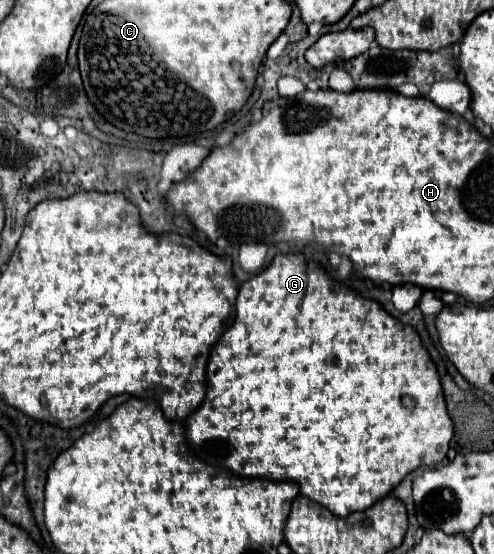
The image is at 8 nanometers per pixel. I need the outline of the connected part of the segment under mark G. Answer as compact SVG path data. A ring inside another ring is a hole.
M276 254L274 260L252 276L248 282L240 284L238 292L238 314L234 324L220 336L208 364L208 392L202 406L192 412L186 418L186 438L190 448L212 466L224 466L232 470L238 476L250 476L250 478L268 478L268 480L294 480L300 486L300 494L308 496L310 500L326 506L336 516L348 516L350 512L364 510L372 506L376 500L388 496L412 470L418 466L432 466L446 458L448 444L452 440L452 420L446 412L444 392L440 384L440 376L436 372L436 364L432 362L428 350L422 346L418 332L402 324L400 320L392 318L380 302L362 298L352 288L334 282L326 270L310 260L306 262L304 256L298 254ZM404 396L410 396L414 400L410 408L402 402Z

